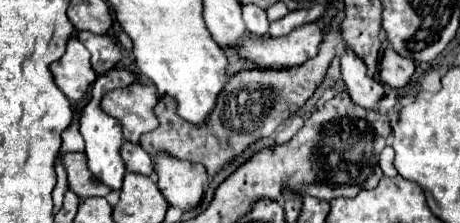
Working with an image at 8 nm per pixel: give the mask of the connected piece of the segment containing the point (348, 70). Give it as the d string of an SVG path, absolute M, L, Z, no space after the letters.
M346 48L340 56L340 72L350 98L362 108L372 108L382 98L382 84L366 76L364 62L350 48Z

